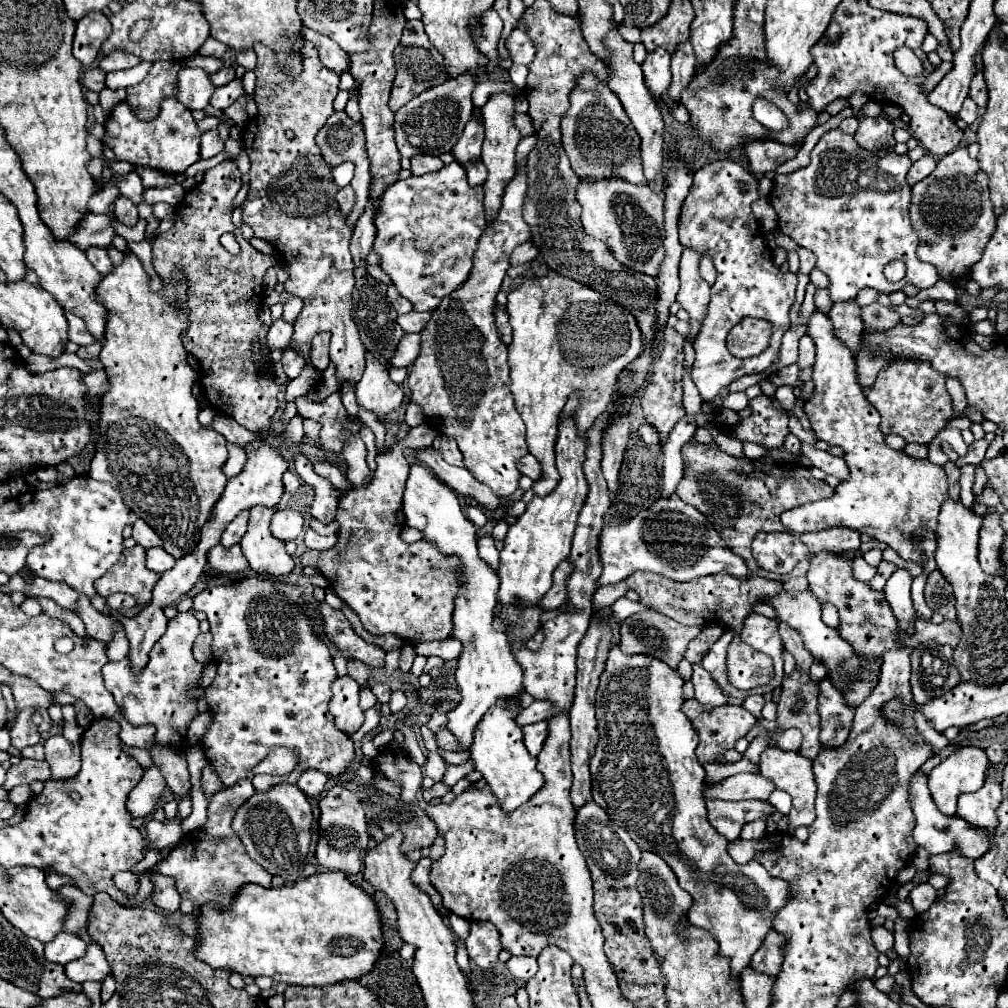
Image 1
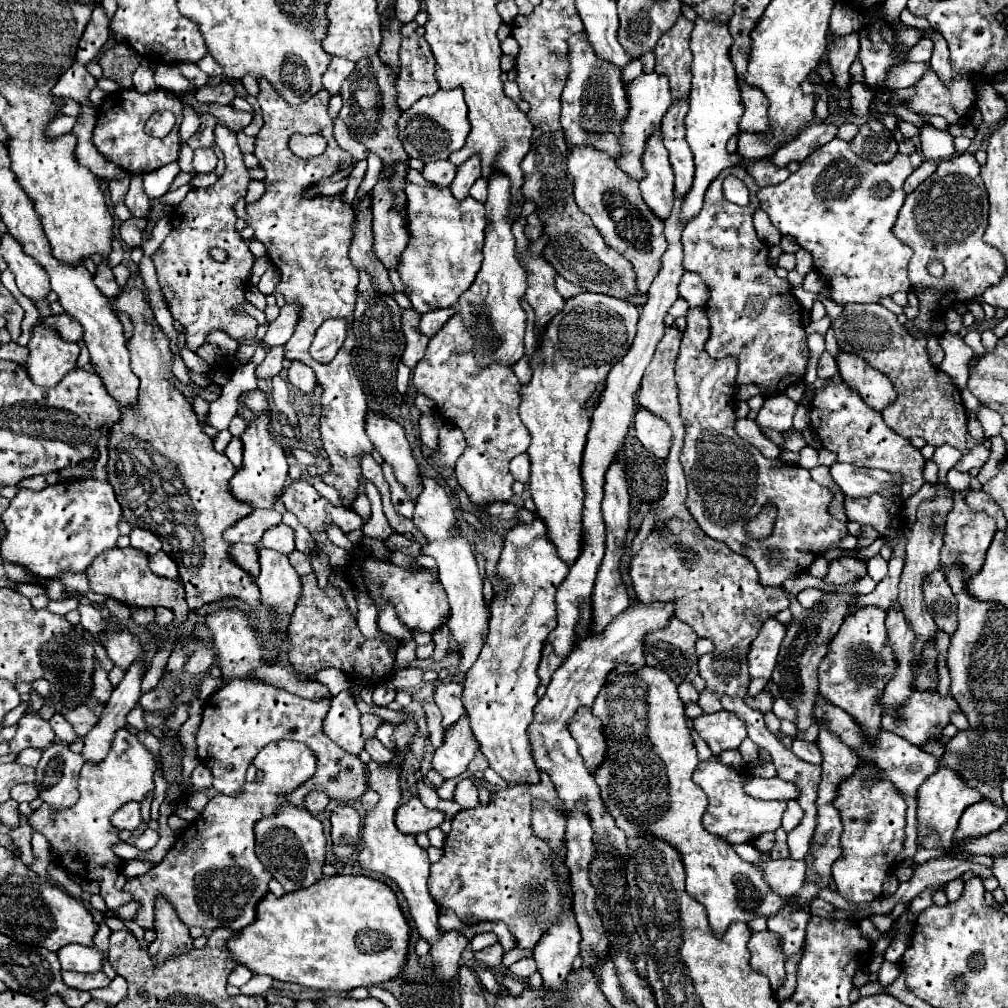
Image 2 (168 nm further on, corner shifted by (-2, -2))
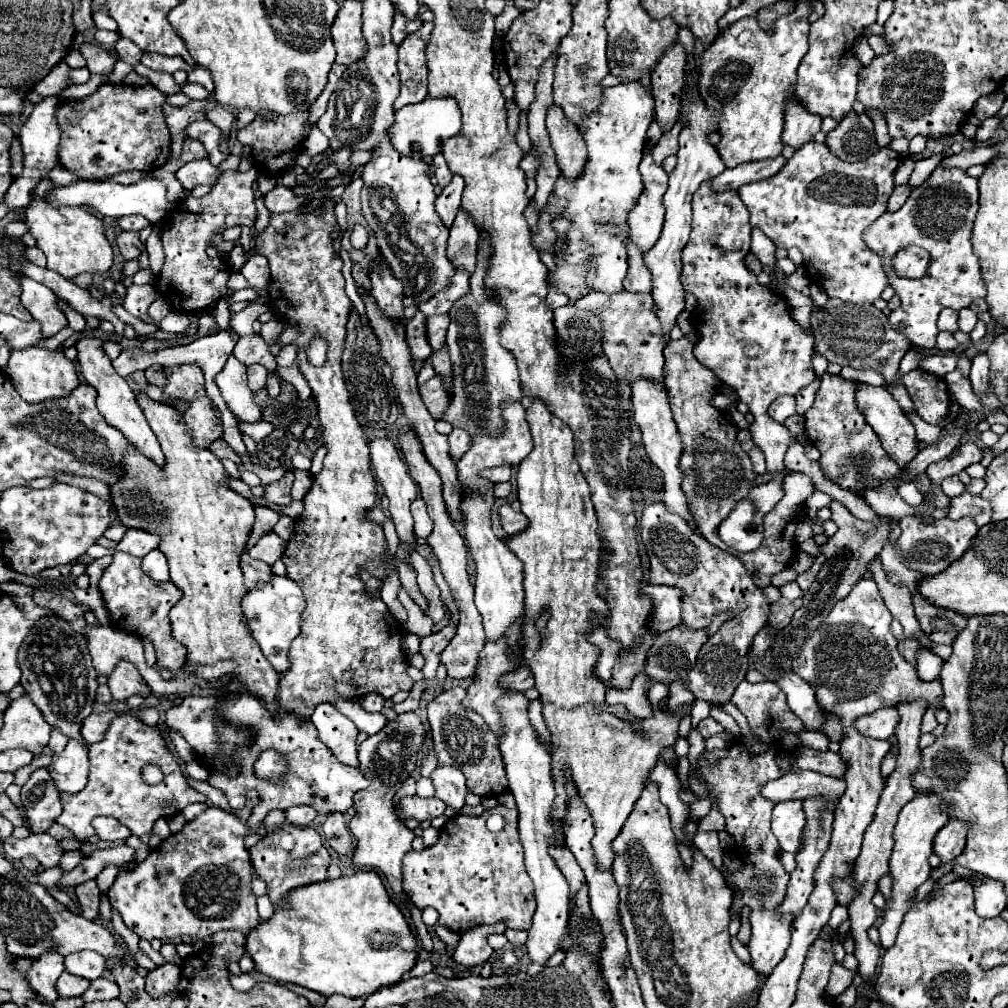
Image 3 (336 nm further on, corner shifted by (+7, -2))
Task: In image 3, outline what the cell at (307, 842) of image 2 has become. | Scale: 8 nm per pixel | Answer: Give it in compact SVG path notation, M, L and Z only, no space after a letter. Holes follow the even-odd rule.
M283 825L275 833L267 835L263 841L259 841L253 849L249 849L253 867L257 867L259 877L267 883L267 895L275 905L283 905L285 893L293 891L295 887L319 883L327 879L327 867L329 867L329 851L323 847L321 835L313 827L295 827L295 825Z

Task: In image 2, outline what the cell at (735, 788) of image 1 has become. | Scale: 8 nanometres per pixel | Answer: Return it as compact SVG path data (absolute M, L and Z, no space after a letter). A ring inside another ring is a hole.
M754 775L744 781L744 793L754 799L780 799L780 801L790 801L798 797L798 791L792 783L782 781L778 777L762 779Z

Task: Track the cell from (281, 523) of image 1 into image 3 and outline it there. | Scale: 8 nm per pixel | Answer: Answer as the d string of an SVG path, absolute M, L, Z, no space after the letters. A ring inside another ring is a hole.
M267 533L263 535L255 547L251 547L247 553L253 557L253 559L259 559L259 561L265 561L267 565L273 565L277 559L281 559L283 551L287 547L287 541L283 541L281 537L277 537L275 533Z

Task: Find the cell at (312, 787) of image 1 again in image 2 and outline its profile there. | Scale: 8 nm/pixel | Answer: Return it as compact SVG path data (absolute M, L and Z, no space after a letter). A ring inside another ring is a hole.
M310 791L310 793L306 795L306 799L304 799L304 807L306 807L312 815L318 815L320 811L326 809L328 801L330 801L328 795L324 795L322 791Z

